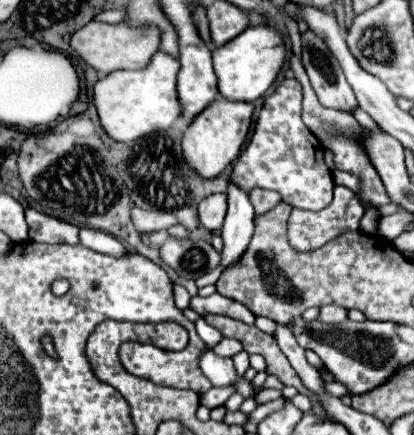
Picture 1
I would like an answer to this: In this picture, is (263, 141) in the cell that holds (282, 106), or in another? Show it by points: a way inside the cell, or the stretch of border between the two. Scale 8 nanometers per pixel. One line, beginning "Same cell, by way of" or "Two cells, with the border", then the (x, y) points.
Same cell, by way of (261, 134)

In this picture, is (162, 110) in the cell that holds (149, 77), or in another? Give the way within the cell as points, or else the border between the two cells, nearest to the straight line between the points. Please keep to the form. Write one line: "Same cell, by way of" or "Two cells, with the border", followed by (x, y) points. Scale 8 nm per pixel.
Same cell, by way of (149, 94)

